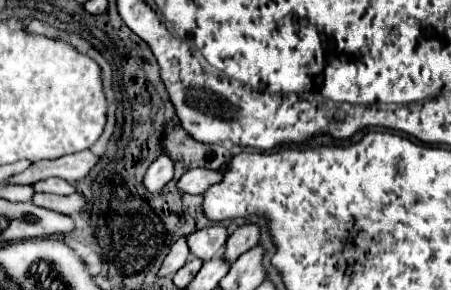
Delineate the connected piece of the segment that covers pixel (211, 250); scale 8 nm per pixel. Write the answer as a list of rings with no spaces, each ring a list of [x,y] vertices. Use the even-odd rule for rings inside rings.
[[[210,226],[188,234],[186,244],[190,250],[190,258],[212,260],[220,256],[226,238],[228,238],[228,230],[224,226]]]

